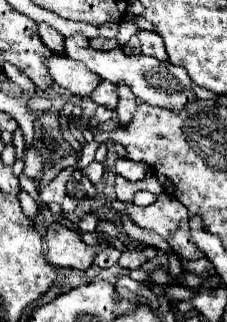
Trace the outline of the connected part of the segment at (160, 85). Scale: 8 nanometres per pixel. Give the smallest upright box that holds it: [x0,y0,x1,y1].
[65,34,195,108]

